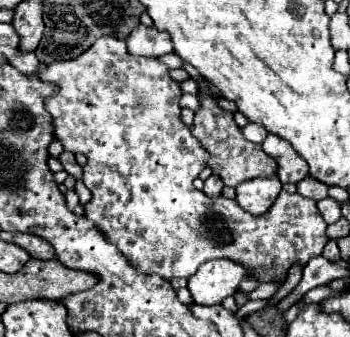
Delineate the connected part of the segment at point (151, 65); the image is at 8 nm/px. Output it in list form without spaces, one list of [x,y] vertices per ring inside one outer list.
[[[105,36],[95,40],[95,44],[81,56],[53,62],[37,76],[43,82],[53,82],[57,86],[57,92],[45,100],[45,108],[53,116],[53,136],[65,150],[73,154],[83,152],[87,156],[83,182],[91,190],[93,200],[85,206],[85,216],[101,228],[109,242],[115,242],[141,272],[159,274],[167,280],[175,276],[189,278],[203,262],[227,258],[245,266],[249,276],[257,282],[283,284],[293,264],[305,266],[311,258],[323,252],[327,224],[313,200],[283,190],[267,214],[251,216],[235,200],[227,200],[225,196],[209,198],[193,186],[193,180],[205,168],[205,158],[209,154],[201,150],[191,128],[181,122],[181,108],[177,108],[181,98],[179,84],[169,78],[169,68],[157,58],[129,56],[123,40]]]

